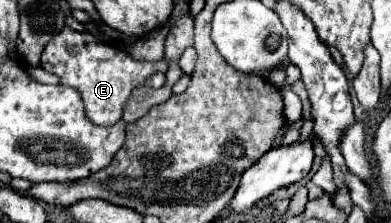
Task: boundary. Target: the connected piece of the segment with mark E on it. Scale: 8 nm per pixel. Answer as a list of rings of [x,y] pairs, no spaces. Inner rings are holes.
[[[64,27],[62,33],[54,35],[52,41],[42,51],[40,67],[60,79],[60,85],[74,87],[82,101],[86,117],[94,125],[114,125],[122,119],[122,109],[126,101],[130,99],[132,91],[136,87],[142,87],[144,81],[156,73],[166,69],[164,61],[138,61],[130,57],[130,53],[106,45],[100,39],[96,39],[90,33],[72,31],[70,27]]]

